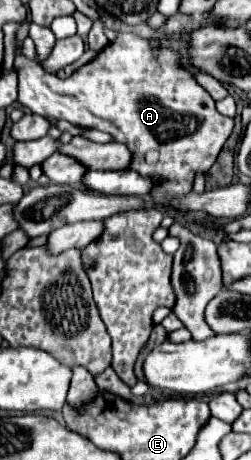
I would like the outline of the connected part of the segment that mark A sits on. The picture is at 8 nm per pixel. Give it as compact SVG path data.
M28 22L22 24L18 32L18 52L16 52L16 66L18 66L18 102L34 114L40 114L48 120L62 118L80 128L94 128L108 132L112 140L126 144L132 152L132 160L128 170L138 172L144 178L158 180L158 186L152 188L150 198L156 206L164 208L170 206L170 198L184 196L192 192L192 182L198 172L206 174L214 164L218 152L222 150L224 142L228 140L234 120L226 118L216 112L212 96L192 78L188 70L180 64L180 54L174 50L162 48L160 56L154 58L146 38L136 34L118 34L118 38L108 44L94 60L78 68L72 76L60 78L56 74L46 72L40 64L20 56L22 40L28 36Z

